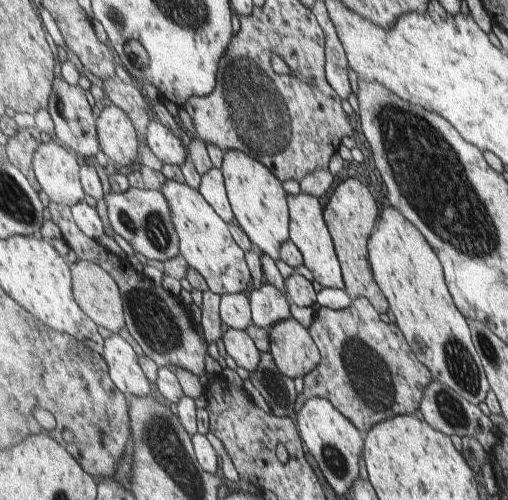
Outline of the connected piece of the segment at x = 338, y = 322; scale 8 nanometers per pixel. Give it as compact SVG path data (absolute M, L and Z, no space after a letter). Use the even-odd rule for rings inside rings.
M367 297L355 299L350 307L341 310L320 306L309 330L321 350L322 361L313 372L305 375L298 409L301 410L304 401L311 398L329 399L340 413L353 421L359 430L367 433L383 421L400 415L413 414L421 409L427 389L435 380L433 373L411 348L402 328L396 322L384 323L380 312Z

